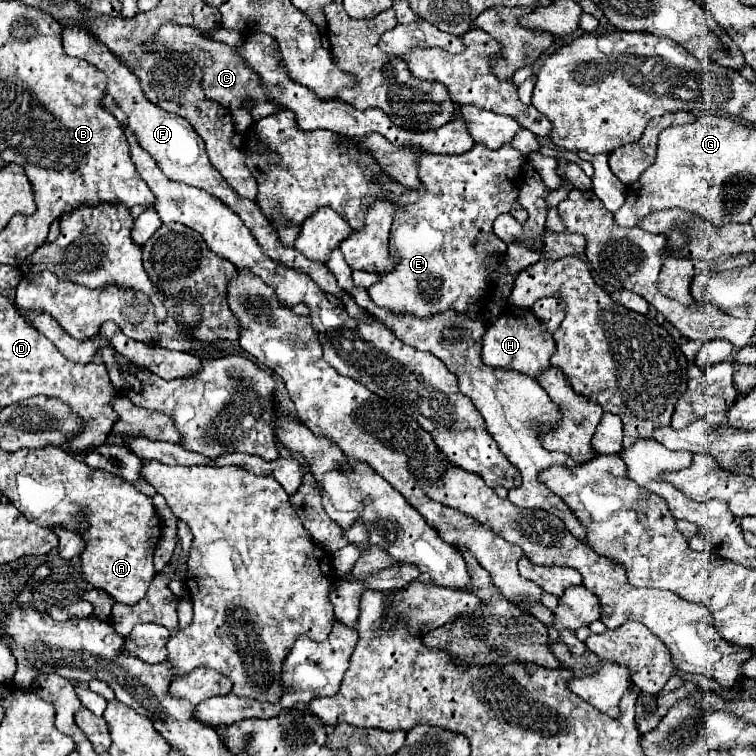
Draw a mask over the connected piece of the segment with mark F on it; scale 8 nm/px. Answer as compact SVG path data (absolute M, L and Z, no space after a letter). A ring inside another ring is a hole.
M64 26L62 28L62 34L64 34L64 50L70 56L84 58L88 64L92 64L94 68L98 68L100 72L104 72L108 76L108 80L106 80L106 94L112 96L114 102L120 106L120 110L126 114L126 128L136 136L138 144L156 160L156 164L160 166L160 170L168 178L172 178L176 182L184 182L188 186L202 188L208 194L212 194L218 200L222 200L250 228L250 232L254 234L254 238L258 240L258 244L260 244L262 252L266 252L266 256L270 256L272 260L282 262L288 268L294 268L294 270L300 270L300 272L308 272L308 276L312 276L312 280L316 280L316 284L320 286L322 292L332 292L332 294L336 294L344 302L346 312L350 316L360 316L360 318L366 316L366 312L360 306L356 306L354 298L346 296L346 292L336 286L336 278L332 276L332 272L322 262L308 260L300 252L296 252L294 248L286 248L286 246L280 244L280 240L276 236L276 230L272 228L272 224L268 224L268 220L264 220L264 214L258 210L256 202L254 200L246 200L236 190L232 190L226 184L226 180L220 176L220 172L210 164L210 160L206 156L206 150L204 150L204 142L194 132L194 128L184 118L180 118L180 116L176 116L172 112L166 112L162 108L156 108L156 104L148 102L148 98L144 96L144 92L140 88L138 76L132 76L132 70L128 66L124 66L122 62L118 62L116 56L104 44L100 44L94 36L90 36L82 28L66 28Z

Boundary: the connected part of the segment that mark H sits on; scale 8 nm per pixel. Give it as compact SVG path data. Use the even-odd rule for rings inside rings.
M506 306L502 316L486 330L482 338L482 362L490 368L516 370L530 378L538 378L550 366L550 356L554 354L554 348L556 344L552 336L528 308Z

